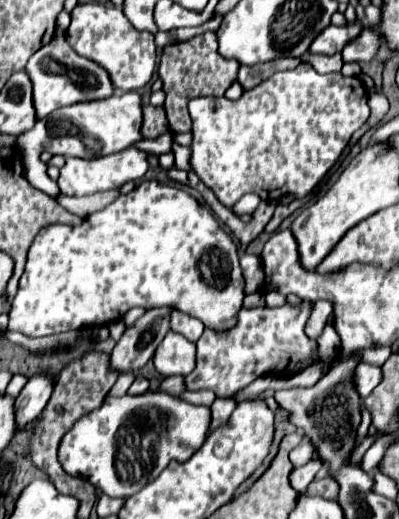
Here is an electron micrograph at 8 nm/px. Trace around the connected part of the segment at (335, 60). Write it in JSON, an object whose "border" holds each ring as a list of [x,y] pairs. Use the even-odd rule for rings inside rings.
{"border":[[[305,53],[301,59],[303,61],[309,61],[319,73],[341,71],[341,67],[343,67],[341,53],[337,53],[337,55],[311,55],[311,53]]]}

